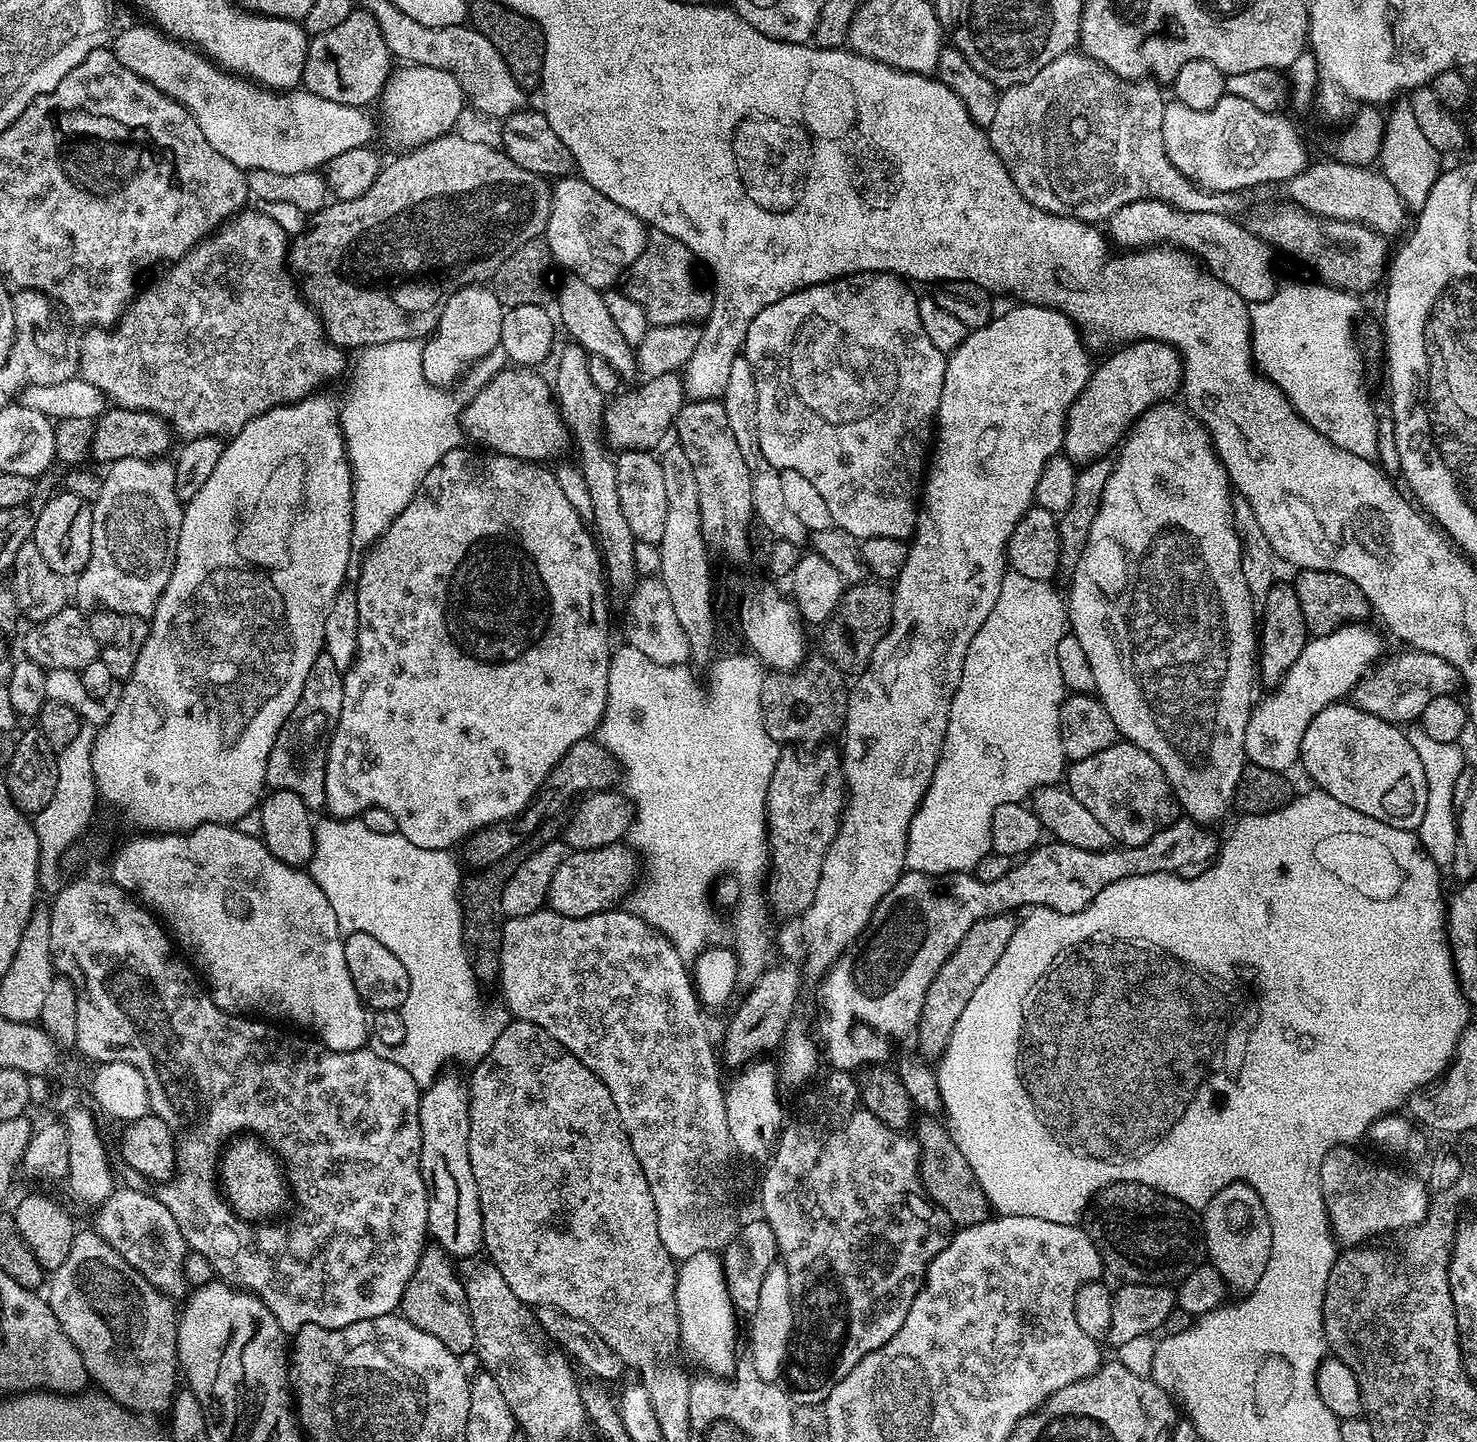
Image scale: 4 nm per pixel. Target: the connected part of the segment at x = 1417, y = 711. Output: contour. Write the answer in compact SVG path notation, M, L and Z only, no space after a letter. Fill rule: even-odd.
M1404 650L1397 660L1390 660L1386 664L1377 663L1351 691L1350 696L1356 707L1361 708L1366 714L1372 714L1397 726L1408 726L1419 721L1426 706L1430 706L1430 702L1434 698L1453 695L1457 691L1455 688L1459 689L1461 684L1460 672L1454 666L1450 666L1450 662L1437 656L1431 656L1429 652Z

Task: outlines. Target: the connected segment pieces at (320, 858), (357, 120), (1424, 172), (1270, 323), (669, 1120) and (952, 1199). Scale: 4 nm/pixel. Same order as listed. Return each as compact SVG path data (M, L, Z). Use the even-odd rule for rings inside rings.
M323 818L324 820L317 819L314 824L314 831L316 834L316 848L312 851L312 859L310 861L310 875L314 878L314 882L318 882L318 886L324 893L326 894L326 898L330 902L331 908L334 910L334 918L338 918L338 926L340 927L341 933L349 934L354 932L361 932L362 934L370 934L371 937L376 938L378 942L382 942L384 946L386 946L386 950L390 950L391 953L395 955L402 962L402 965L406 966L406 972L410 976L410 992L409 998L406 999L406 1002L399 1011L402 1014L402 1018L406 1022L406 1038L402 1042L402 1046L392 1047L384 1045L381 1041L379 1041L375 1037L371 1037L369 1039L368 1047L371 1049L372 1052L378 1054L379 1057L386 1058L388 1061L392 1061L398 1066L402 1066L402 1070L406 1070L406 1074L410 1074L410 1078L414 1078L414 1082L421 1086L427 1086L433 1084L435 1080L441 1075L440 1067L443 1064L448 1064L451 1060L457 1060L460 1064L468 1064L467 1066L475 1066L480 1063L481 1060L487 1056L489 1050L494 1046L494 1042L496 1041L497 1029L494 1027L488 1028L488 1024L484 1020L476 1020L476 1012L472 1009L472 1003L476 1000L476 987L478 987L478 981L475 976L472 975L472 965L468 963L468 957L466 955L466 949L464 947L464 922L460 915L460 898L459 898L459 891L462 887L462 875L460 876L460 868L461 865L458 863L456 865L456 860L452 857L453 853L451 851L442 849L442 848L423 848L422 846L414 846L414 842L410 842L404 836L401 836L399 832L395 832L394 834L374 834L374 830L370 830L370 826L366 826L363 822L363 819L360 818L353 818L350 820L342 820L339 818Z
M155 27L124 28L110 44L111 50L138 78L150 82L162 94L171 100L177 100L198 122L198 130L206 134L206 142L222 158L234 162L242 170L258 173L260 170L273 171L274 174L298 174L312 172L316 167L326 166L330 161L348 150L369 145L378 124L365 107L346 106L342 103L330 102L329 99L318 98L303 90L269 90L247 78L241 78L220 67L195 48L181 44L179 41L164 35Z
M1397 101L1385 119L1383 146L1380 148L1378 164L1387 181L1398 190L1405 207L1410 210L1424 208L1426 198L1442 171L1442 154L1423 137L1409 101ZM1393 110L1393 111L1392 111ZM1381 164L1381 165L1380 165Z
M1294 282L1292 284L1281 283L1276 293L1272 295L1266 302L1253 304L1249 307L1252 324L1252 354L1253 361L1257 369L1265 375L1272 383L1276 384L1283 392L1296 392L1296 384L1304 384L1304 380L1316 380L1316 384L1320 384L1320 380L1356 380L1356 376L1366 376L1366 366L1360 354L1359 348L1354 342L1354 324L1360 312L1361 300L1355 293L1342 291L1340 288L1331 288L1326 284L1319 282Z
M541 910L534 914L526 914L522 918L508 918L504 921L504 929L502 930L502 946L500 947L500 975L498 977L498 985L504 991L504 1000L508 1003L511 1014L517 1020L525 1020L526 1022L534 1022L534 1026L542 1026L542 1030L546 1030L546 1034L550 1034L562 1047L568 1052L574 1053L596 1077L605 1084L610 1090L610 1098L614 1098L614 1106L616 1112L620 1116L620 1122L624 1126L624 1132L628 1136L630 1146L634 1150L634 1154L638 1158L638 1162L642 1166L642 1174L646 1174L646 1182L650 1186L650 1195L654 1197L654 1210L658 1214L658 1238L662 1238L662 1246L666 1246L666 1250L677 1262L688 1260L692 1255L699 1254L702 1251L710 1251L717 1254L723 1253L727 1244L732 1241L738 1227L738 1219L736 1220L736 1208L732 1205L732 1156L734 1157L734 1149L732 1147L732 1139L730 1138L730 1126L726 1126L726 1106L724 1105L725 1085L720 1085L720 1080L716 1077L716 1060L718 1064L718 1052L712 1049L712 1036L708 1033L708 1024L704 1021L704 1016L700 1013L702 1009L701 1001L698 999L697 989L694 987L693 977L690 975L690 968L686 965L685 957L681 956L670 941L656 928L650 925L640 916L635 916L630 910L609 910L599 912L598 914L590 914L586 918L566 918L562 914L551 910Z
M932 1116L919 1117L914 1126L914 1138L920 1149L920 1184L929 1200L946 1210L957 1229L970 1228L989 1219L990 1205L980 1190L980 1183L974 1178L974 1170L970 1170L970 1162L966 1162L947 1127L934 1119Z

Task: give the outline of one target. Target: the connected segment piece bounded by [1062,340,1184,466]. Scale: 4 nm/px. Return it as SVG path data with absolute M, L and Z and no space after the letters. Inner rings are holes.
M1140 340L1129 342L1115 350L1117 352L1101 368L1099 365L1093 371L1088 379L1088 385L1084 387L1082 394L1068 412L1068 422L1064 425L1062 452L1076 466L1085 466L1094 460L1107 457L1108 451L1112 447L1115 449L1125 439L1126 433L1145 410L1153 408L1155 404L1171 401L1175 397L1172 395L1175 392L1177 395L1181 391L1184 382L1184 361L1175 348L1162 343L1161 340Z

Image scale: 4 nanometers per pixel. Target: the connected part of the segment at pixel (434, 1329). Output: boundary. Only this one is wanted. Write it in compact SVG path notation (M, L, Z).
M439 1246L425 1247L420 1255L418 1266L406 1286L403 1298L400 1299L399 1311L418 1330L434 1334L446 1350L457 1354L471 1353L476 1346L476 1335L472 1325L472 1315L468 1313L468 1299L464 1293L464 1284L460 1281L457 1265Z

